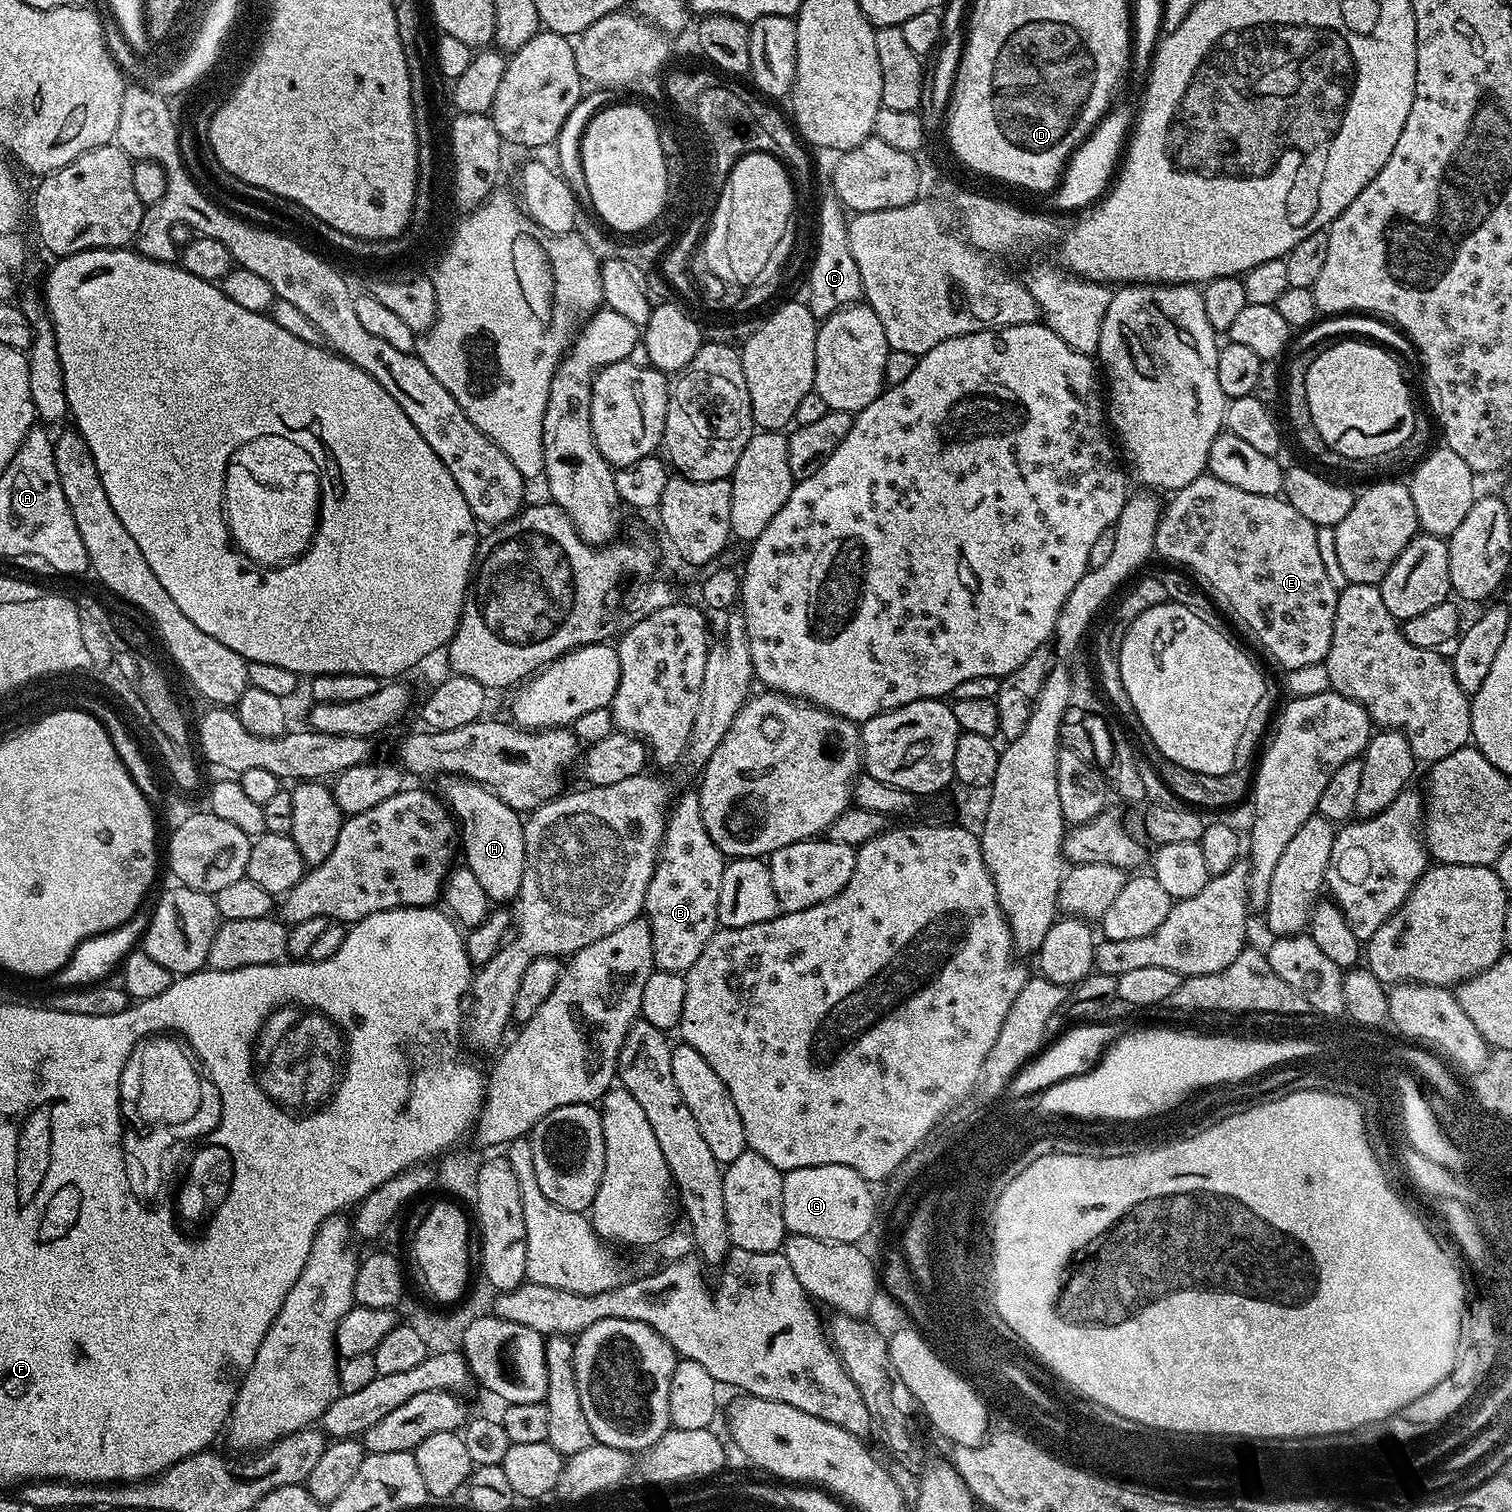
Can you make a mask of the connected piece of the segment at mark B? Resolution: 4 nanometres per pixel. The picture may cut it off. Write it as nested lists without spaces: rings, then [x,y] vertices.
[[[688,792],[675,804],[666,816],[660,859],[646,890],[643,915],[652,931],[653,965],[662,972],[687,974],[718,930],[718,890],[726,857],[706,830],[699,795]]]

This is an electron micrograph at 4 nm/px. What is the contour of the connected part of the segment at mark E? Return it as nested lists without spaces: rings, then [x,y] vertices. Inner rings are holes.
[[[1211,474],[1194,478],[1194,482],[1190,482],[1190,486],[1179,488],[1169,500],[1172,501],[1169,504],[1167,501],[1166,507],[1160,513],[1160,521],[1156,527],[1155,555],[1161,556],[1164,560],[1173,560],[1176,563],[1173,565],[1191,573],[1210,593],[1210,599],[1217,609],[1223,615],[1225,612],[1240,627],[1242,635],[1249,636],[1256,644],[1261,644],[1281,664],[1281,669],[1287,670],[1298,666],[1323,664],[1330,650],[1330,638],[1334,638],[1334,610],[1338,606],[1340,594],[1334,586],[1334,582],[1330,582],[1330,577],[1326,575],[1326,565],[1322,563],[1322,557],[1320,557],[1318,534],[1316,533],[1317,525],[1312,524],[1310,518],[1298,514],[1298,510],[1294,510],[1294,506],[1290,506],[1290,502],[1280,496],[1246,494],[1246,490],[1238,490],[1234,486],[1230,486],[1230,482],[1222,482]]]

